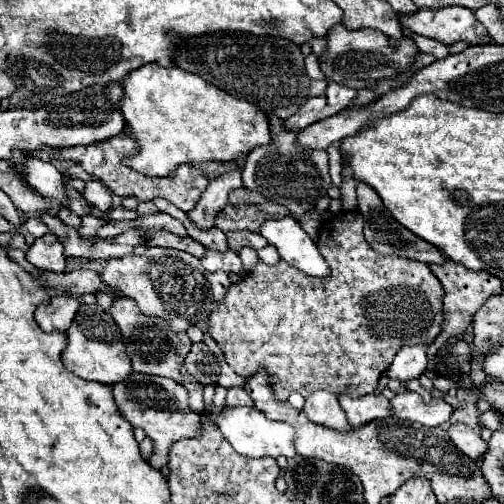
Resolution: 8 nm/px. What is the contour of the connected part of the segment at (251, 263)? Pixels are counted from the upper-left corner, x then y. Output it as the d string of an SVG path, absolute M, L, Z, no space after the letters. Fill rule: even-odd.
M250 248L242 250L242 252L240 252L240 258L242 258L242 264L244 264L244 272L252 272L254 266L258 264L258 256L256 256L256 252L250 250Z

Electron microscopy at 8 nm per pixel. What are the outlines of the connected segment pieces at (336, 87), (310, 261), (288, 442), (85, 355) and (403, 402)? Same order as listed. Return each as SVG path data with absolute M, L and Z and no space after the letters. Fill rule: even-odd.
M329 82L323 95L309 98L296 114L285 121L284 125L287 130L300 131L314 122L332 116L347 108L356 97L356 88L349 88L343 84Z
M294 218L268 220L262 224L260 232L280 254L284 262L302 270L308 276L326 278L330 276L330 266L320 254L314 240L300 228Z
M226 408L220 414L214 414L216 426L220 428L220 432L226 436L226 440L230 440L232 448L244 456L250 458L278 458L278 456L286 456L292 458L296 456L296 448L294 448L294 440L296 440L296 432L290 424L284 422L272 422L268 420L260 410L256 408Z
M82 304L80 312L72 320L68 334L68 346L62 354L62 362L68 370L84 380L96 380L102 384L116 384L128 380L132 374L132 360L122 342L122 334L118 324L112 320L108 310L102 310L96 304Z
M406 392L406 394L394 396L392 412L394 416L408 420L408 422L418 422L422 426L438 426L450 420L454 408L442 398L434 398L432 402L426 404L420 394Z

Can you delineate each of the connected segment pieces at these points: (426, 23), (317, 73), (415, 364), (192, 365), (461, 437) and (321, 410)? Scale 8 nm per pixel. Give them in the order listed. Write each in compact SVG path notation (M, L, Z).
M442 8L444 18L436 16L438 12L430 10L418 10L414 16L400 16L400 22L410 28L414 34L434 38L446 46L456 42L468 42L468 44L488 44L492 42L488 30L482 22L476 20L474 12L466 8Z
M314 53L305 58L305 70L308 76L314 80L324 80L324 74L320 70L319 62Z
M416 344L416 346L406 346L400 348L396 354L394 362L388 368L388 378L408 382L414 378L420 378L426 370L426 344Z
M198 342L192 346L190 354L186 356L184 368L202 384L202 386L216 386L220 376L220 364L214 352L204 344Z
M452 424L448 428L448 432L450 432L450 438L454 440L456 448L462 450L472 460L480 460L488 452L488 442L484 442L480 438L480 434L476 430L468 428L466 424Z
M314 392L306 398L304 414L308 416L310 422L338 430L338 432L348 432L352 426L346 420L344 410L338 404L338 398L332 392Z

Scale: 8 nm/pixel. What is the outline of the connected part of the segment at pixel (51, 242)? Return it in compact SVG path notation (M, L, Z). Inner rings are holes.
M48 232L34 240L34 244L26 252L26 258L42 272L64 272L66 256L62 256L62 252L64 252L64 246L58 240L58 236Z

